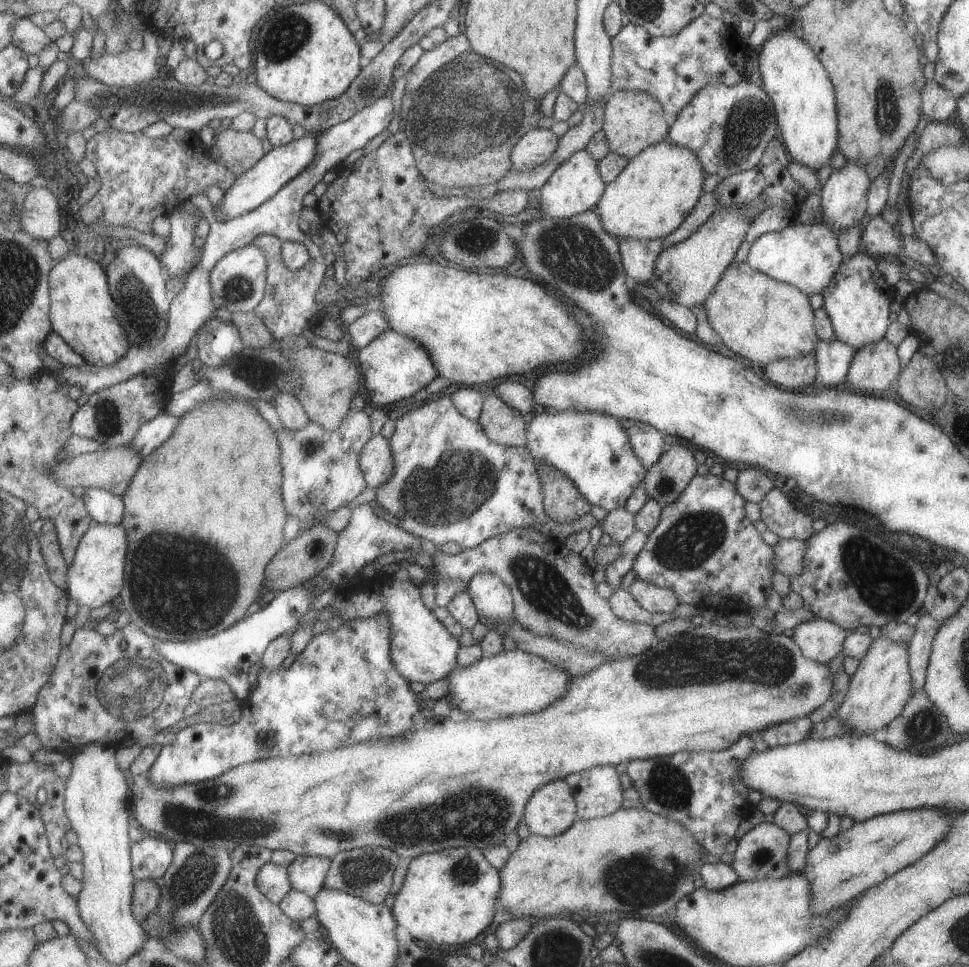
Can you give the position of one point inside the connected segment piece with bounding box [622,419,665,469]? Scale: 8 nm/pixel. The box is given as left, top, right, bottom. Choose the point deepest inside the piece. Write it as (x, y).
(649, 443)

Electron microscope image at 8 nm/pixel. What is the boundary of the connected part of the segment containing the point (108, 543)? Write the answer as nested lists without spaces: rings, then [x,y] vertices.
[[[94,522],[91,531],[84,536],[83,543],[80,544],[76,563],[70,568],[70,588],[67,590],[71,598],[80,606],[90,609],[116,604],[116,598],[126,586],[130,548],[128,530],[123,525]]]

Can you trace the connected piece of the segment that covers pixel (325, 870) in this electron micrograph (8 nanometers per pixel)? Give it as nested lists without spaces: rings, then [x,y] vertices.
[[[299,856],[289,867],[294,888],[314,898],[318,896],[326,887],[332,862],[333,860],[326,856]]]

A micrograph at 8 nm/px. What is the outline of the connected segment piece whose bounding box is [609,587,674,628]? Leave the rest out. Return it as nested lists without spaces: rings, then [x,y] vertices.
[[[618,588],[610,596],[612,608],[615,609],[615,613],[624,621],[642,622],[642,624],[650,624],[650,626],[656,628],[664,622],[672,620],[674,616],[672,614],[662,613],[650,613],[647,609],[644,609],[642,605],[636,601],[636,598],[632,596],[626,589]]]

